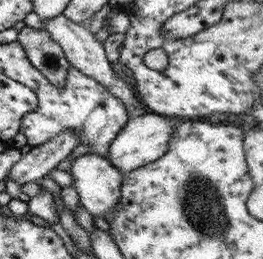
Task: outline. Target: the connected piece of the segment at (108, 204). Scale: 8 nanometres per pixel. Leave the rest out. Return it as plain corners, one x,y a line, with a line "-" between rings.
89,153
78,155
67,173
73,178
71,187
88,214
103,220
114,215
121,196
123,175
107,158

